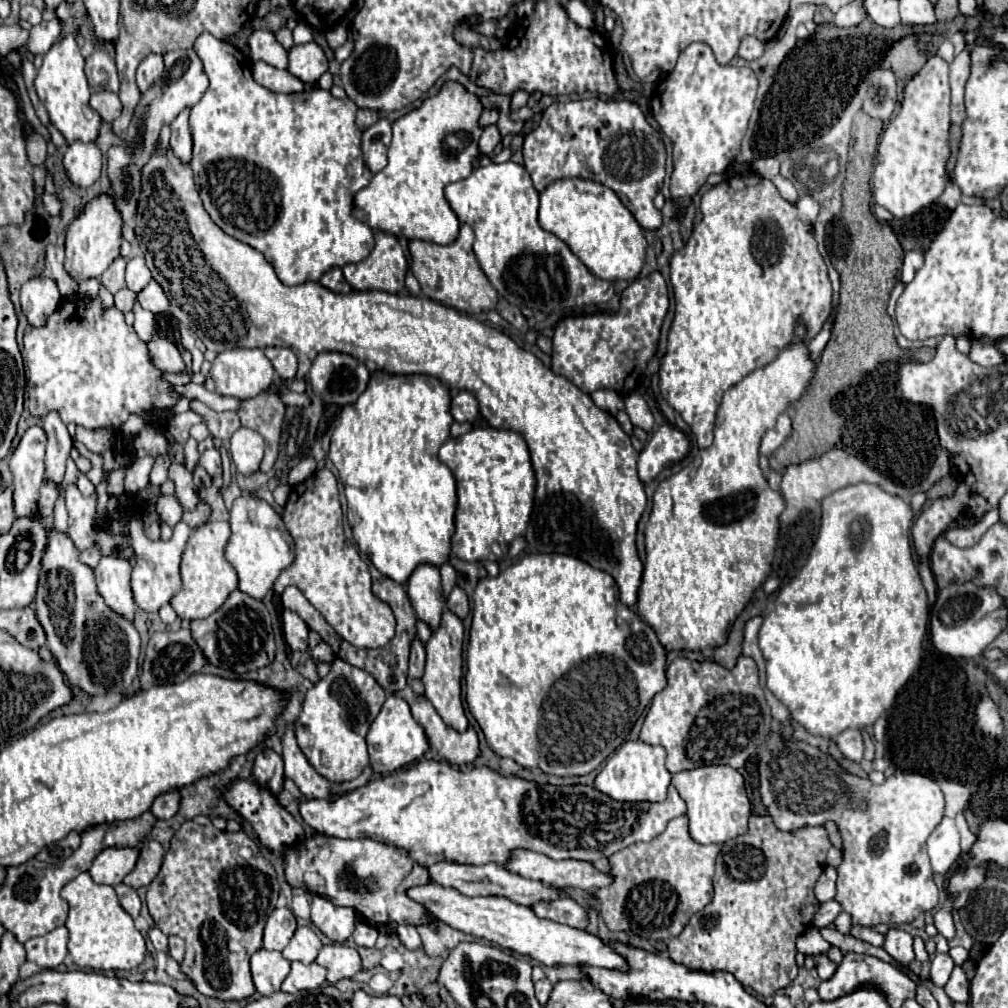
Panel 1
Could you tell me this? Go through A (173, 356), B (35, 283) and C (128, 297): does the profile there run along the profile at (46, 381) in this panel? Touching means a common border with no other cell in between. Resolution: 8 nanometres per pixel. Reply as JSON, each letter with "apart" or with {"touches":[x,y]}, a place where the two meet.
{"A":{"touches":[150,359]},"B":{"touches":[48,316]},"C":{"touches":[118,309]}}

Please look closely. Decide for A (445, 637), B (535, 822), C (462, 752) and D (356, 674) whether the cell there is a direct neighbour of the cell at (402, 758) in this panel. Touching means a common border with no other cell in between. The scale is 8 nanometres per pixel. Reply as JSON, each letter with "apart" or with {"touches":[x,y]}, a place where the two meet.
{"A":"apart","B":{"touches":[398,769]},"C":{"touches":[419,726]},"D":{"touches":[368,728]}}

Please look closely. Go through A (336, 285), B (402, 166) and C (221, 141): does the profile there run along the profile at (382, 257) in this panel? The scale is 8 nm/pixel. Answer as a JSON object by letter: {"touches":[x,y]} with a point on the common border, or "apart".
{"A":{"touches":[345,279]},"B":{"touches":[387,233]},"C":{"touches":[367,253]}}

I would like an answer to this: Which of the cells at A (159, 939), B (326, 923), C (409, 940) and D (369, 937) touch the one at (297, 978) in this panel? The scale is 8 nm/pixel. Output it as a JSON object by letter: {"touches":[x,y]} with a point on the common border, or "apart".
{"A":"apart","B":"apart","C":"apart","D":"apart"}

